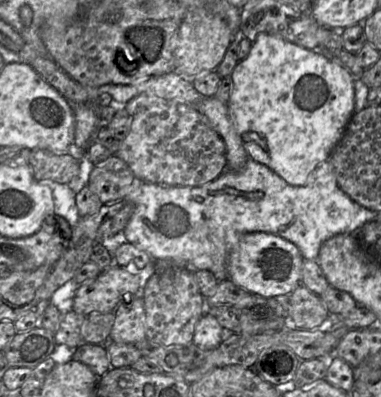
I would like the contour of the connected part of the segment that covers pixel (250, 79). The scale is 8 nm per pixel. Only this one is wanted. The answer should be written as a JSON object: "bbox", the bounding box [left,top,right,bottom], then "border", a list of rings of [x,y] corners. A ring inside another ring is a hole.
{"bbox":[227,33,356,186],"border":[[[267,33],[256,37],[248,56],[238,62],[230,77],[232,89],[227,102],[228,113],[248,157],[292,186],[306,184],[315,169],[329,161],[355,113],[356,78],[317,51]]]}

